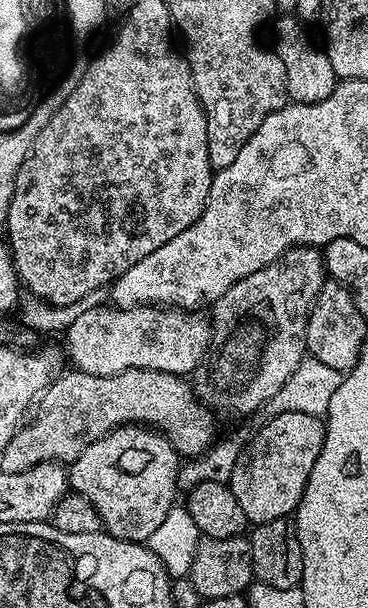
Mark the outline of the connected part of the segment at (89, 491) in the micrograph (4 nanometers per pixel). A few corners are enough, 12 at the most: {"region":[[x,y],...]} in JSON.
{"region":[[124,424],[71,461],[110,536],[145,544],[175,506],[179,454]]}

